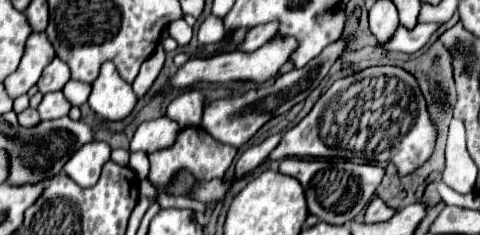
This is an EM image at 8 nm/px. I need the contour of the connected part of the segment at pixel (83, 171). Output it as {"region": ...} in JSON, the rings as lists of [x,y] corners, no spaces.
{"region":[[[88,142],[72,158],[64,164],[64,172],[78,184],[78,186],[94,186],[100,178],[100,166],[108,162],[110,146],[106,142]]]}

